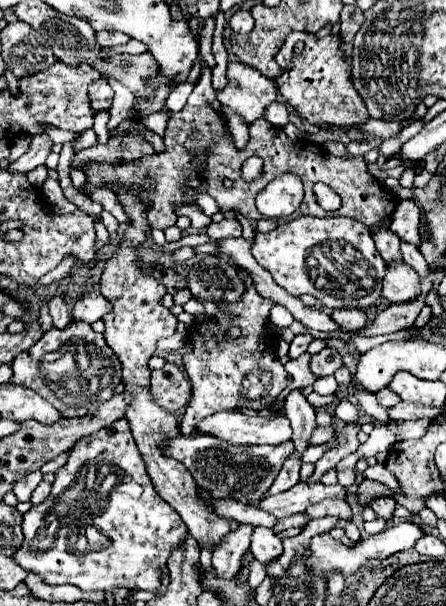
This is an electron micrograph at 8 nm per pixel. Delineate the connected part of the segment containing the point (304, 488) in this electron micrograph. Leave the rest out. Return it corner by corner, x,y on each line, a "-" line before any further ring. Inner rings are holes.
298,483
296,487
276,495
276,497
268,497
266,501
260,501
258,507
262,507
264,511
272,513
274,517
288,517
288,515
296,515
296,513
304,513
304,509
310,503
322,501
322,499
346,499
348,493
342,485
322,485
322,483

